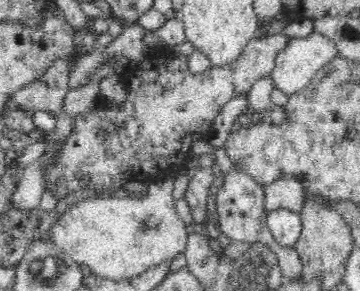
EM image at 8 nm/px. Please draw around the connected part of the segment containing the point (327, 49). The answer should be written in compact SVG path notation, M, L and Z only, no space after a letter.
M314 30L304 38L287 38L275 57L271 82L287 95L303 89L312 77L336 54L334 41Z

